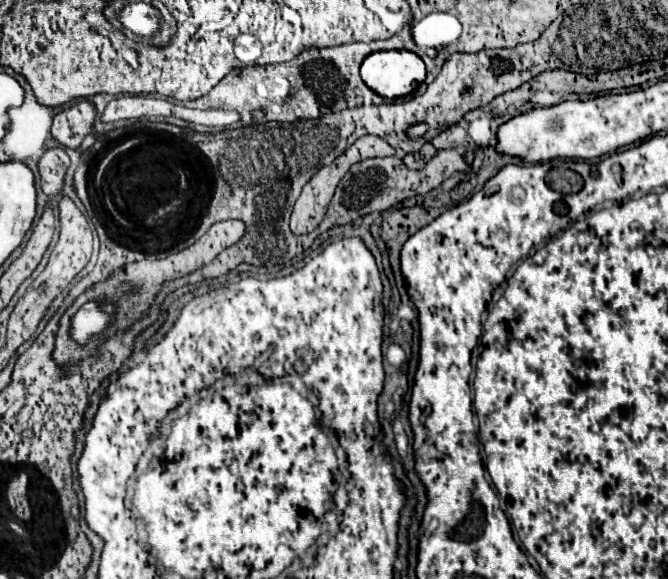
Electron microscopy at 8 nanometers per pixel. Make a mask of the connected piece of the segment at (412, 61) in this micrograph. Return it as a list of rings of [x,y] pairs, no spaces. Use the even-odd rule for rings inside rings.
[[[384,50],[366,56],[360,76],[376,94],[394,100],[412,94],[424,82],[426,66],[410,50]]]

